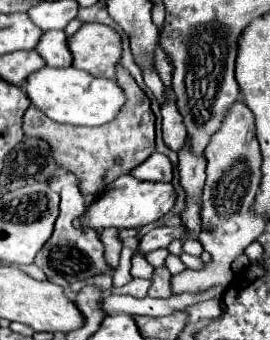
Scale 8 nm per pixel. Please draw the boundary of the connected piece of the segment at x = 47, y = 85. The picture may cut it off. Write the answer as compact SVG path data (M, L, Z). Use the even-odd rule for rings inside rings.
M43 67L27 79L27 95L31 103L49 119L69 125L105 125L117 117L125 103L125 93L113 79L93 77L75 67Z

